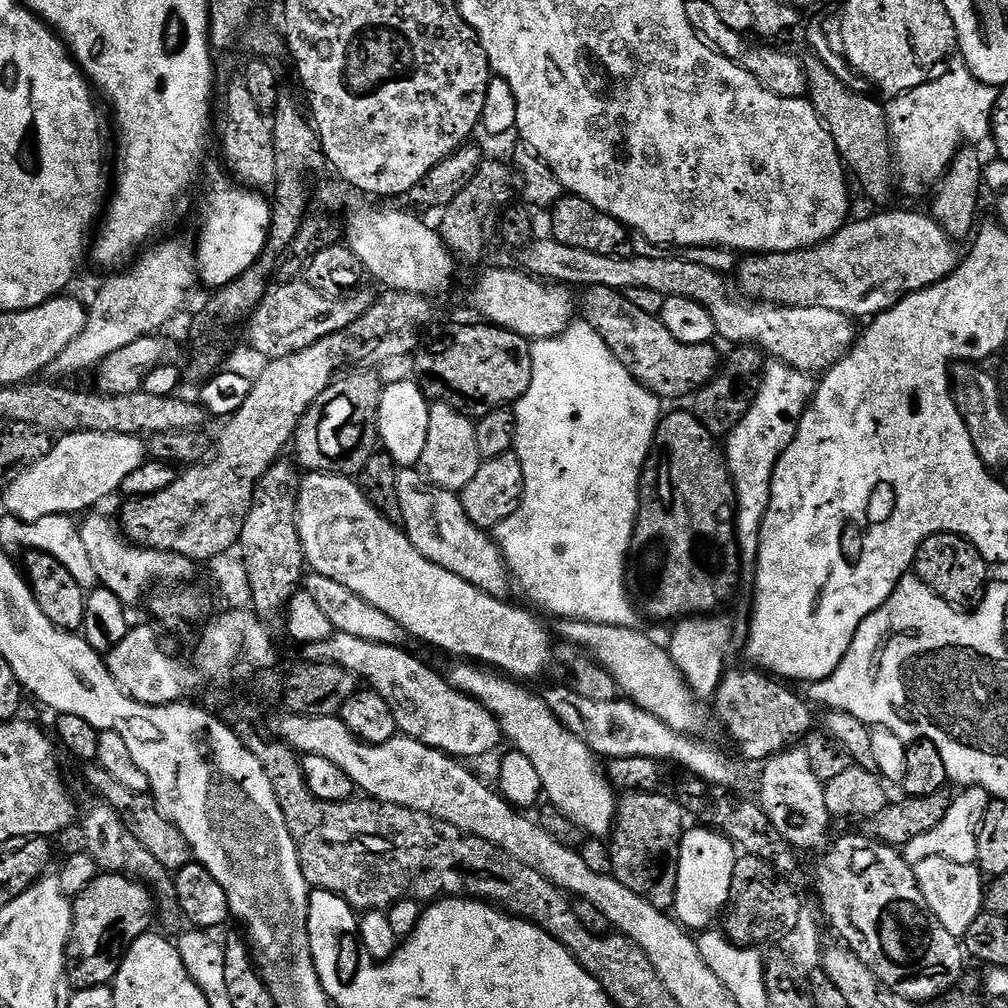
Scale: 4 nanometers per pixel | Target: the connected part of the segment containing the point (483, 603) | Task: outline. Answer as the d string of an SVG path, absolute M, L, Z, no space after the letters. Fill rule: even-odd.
M327 474L305 475L301 479L297 498L296 524L307 567L317 576L342 582L346 590L354 590L354 594L366 598L370 606L378 606L382 614L390 614L390 618L401 624L409 637L417 636L444 652L460 656L456 658L491 666L512 678L540 676L547 670L548 663L554 660L552 640L547 630L540 625L538 617L531 616L524 608L507 604L507 599L491 596L470 586L470 582L458 578L458 574L450 574L450 570L442 570L442 566L430 562L430 558L422 555L414 542L410 542L403 527L390 523L365 498L364 491L355 479ZM440 616L448 616L448 629L445 632L440 632Z

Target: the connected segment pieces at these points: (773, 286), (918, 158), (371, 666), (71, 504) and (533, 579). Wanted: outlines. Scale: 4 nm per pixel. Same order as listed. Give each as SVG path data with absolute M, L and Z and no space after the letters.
M880 212L869 220L855 220L845 224L835 236L814 248L803 248L800 252L745 255L744 265L740 268L740 288L745 292L743 295L752 302L782 307L821 307L840 311L851 318L871 318L890 310L911 292L921 292L939 280L945 280L958 267L957 245L931 215L924 213L923 216L920 212Z
M962 62L953 63L948 73L929 84L918 86L909 92L889 99L886 104L888 114L888 135L892 138L894 164L898 169L898 180L904 183L908 196L927 197L943 180L945 165L932 164L932 156L945 156L952 161L961 148L979 145L979 140L987 141L992 131L992 112L996 108L997 89L984 84Z
M333 631L322 642L303 645L303 659L309 664L333 664L350 670L371 691L377 692L390 706L397 729L403 735L414 738L426 746L453 758L484 756L502 744L500 723L486 706L482 706L466 693L455 688L447 675L435 672L416 656L403 652L395 644L366 642L366 638L354 638L354 634Z
M84 430L65 433L53 443L46 457L3 489L4 510L28 522L40 521L47 516L74 516L76 512L91 511L96 504L118 492L125 478L147 458L147 445L137 435Z
M573 322L568 325L563 336L551 336L532 344L532 377L530 390L514 405L516 414L516 446L515 453L522 462L524 475L524 493L520 499L518 510L510 514L494 529L494 539L500 545L500 553L513 581L520 583L520 588L540 608L553 612L556 618L566 620L589 620L595 624L609 624L615 628L636 628L638 609L630 595L626 577L630 572L630 553L632 535L636 525L636 511L640 509L640 473L644 463L648 461L648 452L652 448L652 439L656 437L656 427L660 425L662 415L660 397L648 392L638 381L614 358L614 354L602 342L602 338L586 322Z

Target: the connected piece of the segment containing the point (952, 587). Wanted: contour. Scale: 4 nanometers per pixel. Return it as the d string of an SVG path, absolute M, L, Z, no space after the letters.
M939 532L926 538L926 542L922 542L918 550L914 565L916 577L926 586L930 586L934 594L938 594L946 603L953 606L979 604L984 598L986 585L990 580L988 571L990 565L982 558L979 550L964 536L955 536L949 532Z

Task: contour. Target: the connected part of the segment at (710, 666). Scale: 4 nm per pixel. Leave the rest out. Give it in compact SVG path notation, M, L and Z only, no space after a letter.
M705 614L687 617L675 625L672 641L666 647L670 658L688 683L693 697L708 702L715 697L721 678L724 677L728 651L732 648L732 620L724 614Z

